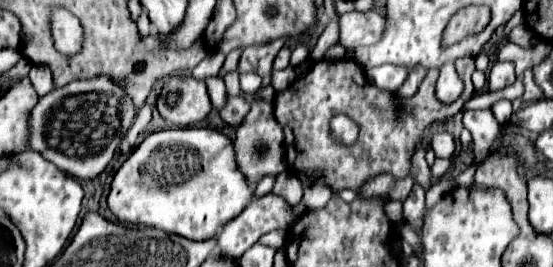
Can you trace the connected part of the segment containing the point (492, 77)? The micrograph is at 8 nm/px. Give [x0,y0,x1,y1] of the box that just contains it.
[488,62,516,90]

